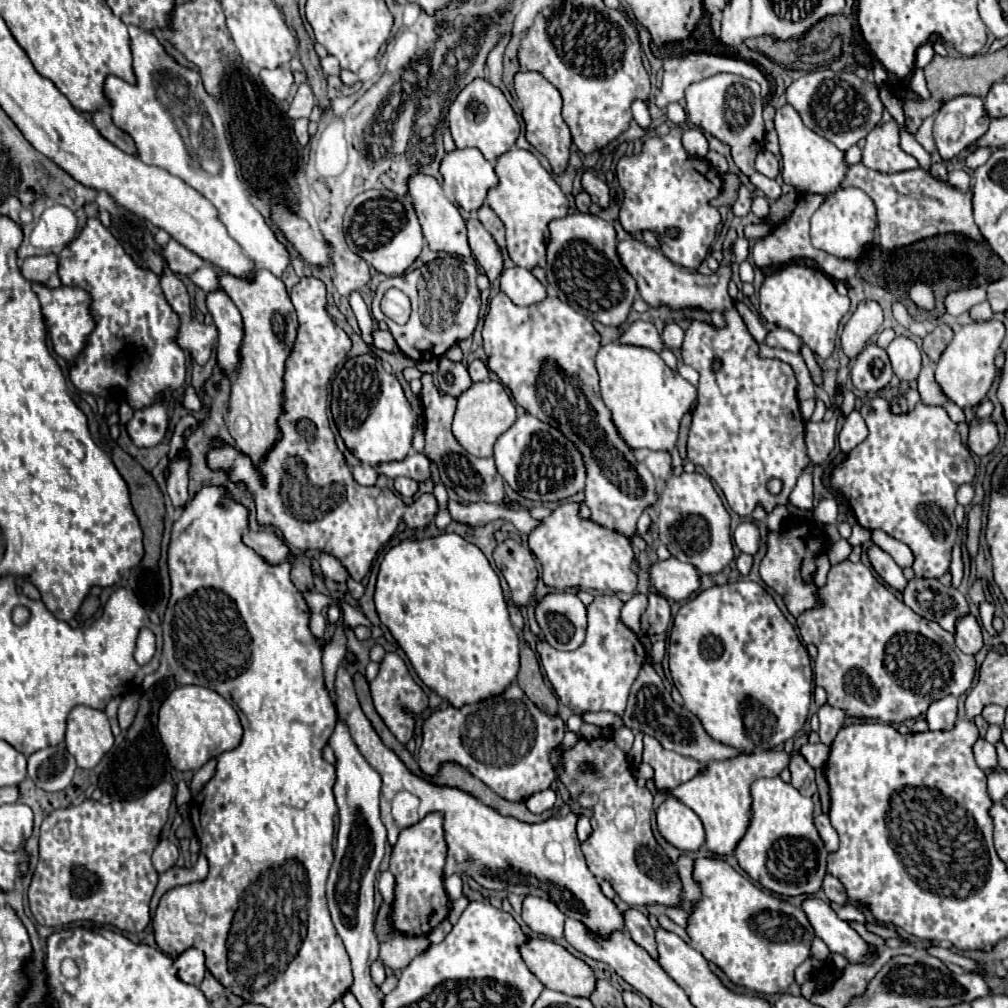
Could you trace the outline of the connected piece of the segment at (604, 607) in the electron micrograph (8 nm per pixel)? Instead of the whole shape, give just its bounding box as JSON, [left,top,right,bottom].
[537,594,645,714]

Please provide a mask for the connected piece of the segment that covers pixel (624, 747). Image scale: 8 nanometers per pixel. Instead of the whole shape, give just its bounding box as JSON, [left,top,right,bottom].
[613,726,634,753]

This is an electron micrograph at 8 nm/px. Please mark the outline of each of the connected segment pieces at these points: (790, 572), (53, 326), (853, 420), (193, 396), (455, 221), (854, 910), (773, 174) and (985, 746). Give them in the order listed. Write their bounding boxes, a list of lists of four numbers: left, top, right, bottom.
[[759,524,825,618],[33,284,95,362],[839,410,867,452],[182,385,202,412],[409,174,471,258],[837,904,865,922],[755,150,779,178],[973,738,997,770]]

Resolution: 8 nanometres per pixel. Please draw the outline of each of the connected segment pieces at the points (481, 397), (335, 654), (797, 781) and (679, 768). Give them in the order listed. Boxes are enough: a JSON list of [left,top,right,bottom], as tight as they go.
[[453,380,515,456],[323,626,347,700],[791,752,817,796],[643,736,705,794]]

